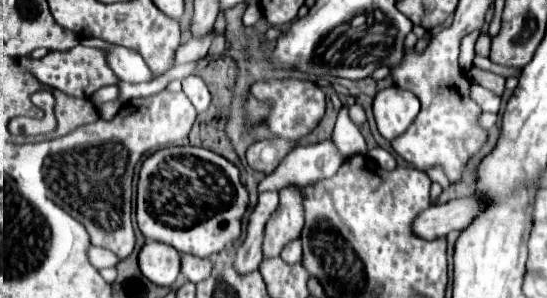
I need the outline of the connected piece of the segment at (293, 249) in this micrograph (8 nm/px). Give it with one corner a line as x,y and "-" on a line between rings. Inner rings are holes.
300,239
288,243
286,249
280,253
280,257
282,257
284,261
288,261
288,263
296,263
296,261
300,261
300,259
302,259
302,243
300,243

